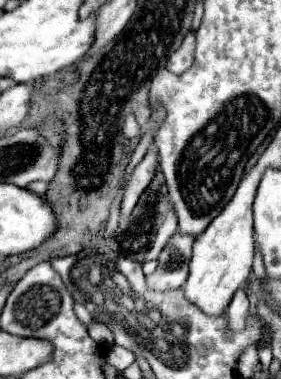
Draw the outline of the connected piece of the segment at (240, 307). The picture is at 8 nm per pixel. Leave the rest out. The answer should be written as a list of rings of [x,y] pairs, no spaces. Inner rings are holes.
[[[242,288],[234,294],[230,306],[228,306],[228,312],[226,312],[226,318],[228,318],[228,328],[232,332],[240,332],[244,326],[246,326],[246,318],[248,318],[248,298],[246,294],[242,292]]]

